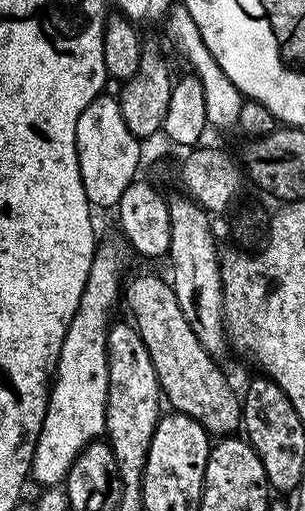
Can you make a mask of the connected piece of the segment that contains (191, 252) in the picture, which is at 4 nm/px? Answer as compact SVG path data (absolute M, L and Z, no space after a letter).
M174 195L168 197L168 210L170 211L170 247L166 254L166 261L172 264L172 277L170 276L170 284L174 291L174 295L178 299L178 307L182 309L182 314L186 315L186 321L190 323L191 330L194 331L195 335L198 337L199 342L202 343L204 348L207 349L207 353L212 357L220 359L223 358L225 351L228 351L226 330L224 328L224 288L222 287L222 279L220 278L220 267L222 264L221 258L218 256L216 258L216 248L218 248L218 242L216 241L214 235L210 231L211 216L208 210L202 208L197 201L192 200L191 197L187 195L179 195L180 197L174 197Z

